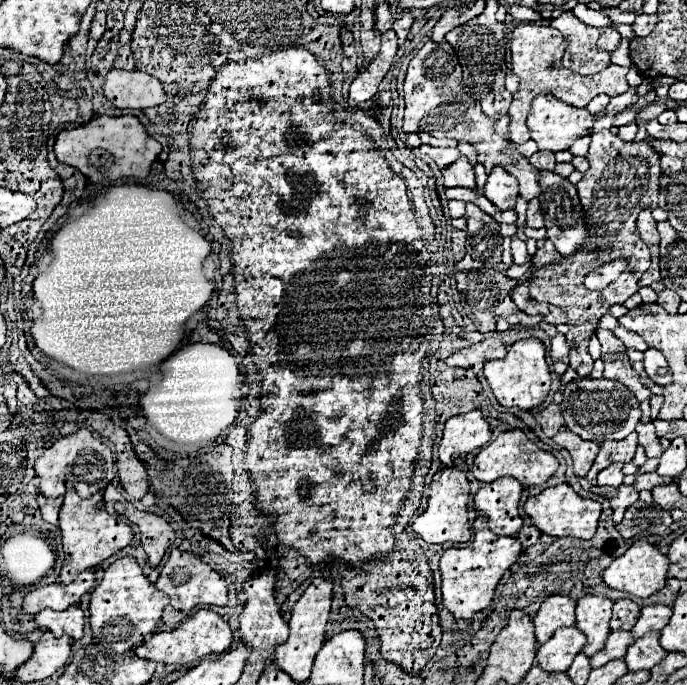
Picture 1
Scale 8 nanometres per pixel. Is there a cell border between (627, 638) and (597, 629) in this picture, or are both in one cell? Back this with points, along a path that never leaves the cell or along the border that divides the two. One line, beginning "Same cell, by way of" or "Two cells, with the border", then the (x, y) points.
Two cells, with the border (590, 657), (604, 648), (611, 631)

